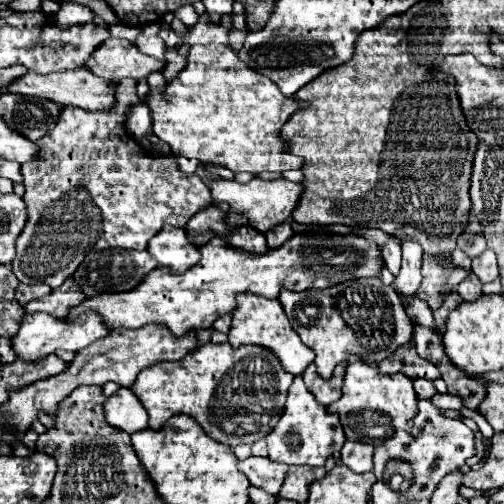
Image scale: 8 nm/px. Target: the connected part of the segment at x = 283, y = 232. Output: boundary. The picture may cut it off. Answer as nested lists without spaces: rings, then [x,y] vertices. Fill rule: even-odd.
[[[282,224],[282,226],[274,228],[274,230],[270,230],[270,232],[266,234],[268,248],[276,248],[276,246],[280,246],[282,242],[290,240],[290,238],[292,238],[292,234],[294,234],[294,230],[292,230],[292,226],[290,226],[290,224]]]

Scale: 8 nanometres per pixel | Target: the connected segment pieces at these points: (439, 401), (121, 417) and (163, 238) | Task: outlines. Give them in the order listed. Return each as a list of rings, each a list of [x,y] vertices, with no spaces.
[[[436,394],[436,396],[432,396],[432,404],[434,406],[438,406],[438,408],[444,410],[460,410],[460,408],[464,408],[460,404],[460,398],[456,398],[456,396],[446,396],[446,394]]]
[[[120,388],[104,402],[104,420],[112,428],[124,430],[128,434],[148,428],[148,414],[144,408],[140,408],[140,400],[132,396],[132,390],[126,388]]]
[[[164,226],[148,244],[148,252],[166,268],[180,274],[192,268],[200,260],[198,246],[194,246],[188,238],[184,228]]]

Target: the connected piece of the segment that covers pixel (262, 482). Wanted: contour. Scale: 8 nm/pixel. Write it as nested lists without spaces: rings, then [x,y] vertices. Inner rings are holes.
[[[250,456],[250,458],[242,460],[242,462],[238,462],[238,470],[242,474],[246,474],[246,478],[250,480],[252,486],[264,488],[266,492],[276,492],[278,494],[280,484],[284,482],[288,466],[272,462],[268,458]]]

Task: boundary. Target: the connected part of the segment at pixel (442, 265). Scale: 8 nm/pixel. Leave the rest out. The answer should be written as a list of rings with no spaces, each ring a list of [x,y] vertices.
[[[424,254],[422,260],[422,284],[420,284],[420,292],[418,298],[424,298],[424,302],[436,310],[442,306],[442,302],[446,300],[446,294],[456,286],[456,278],[460,278],[458,282],[462,282],[462,274],[464,270],[456,268],[452,264],[450,258],[436,258],[432,254]]]

